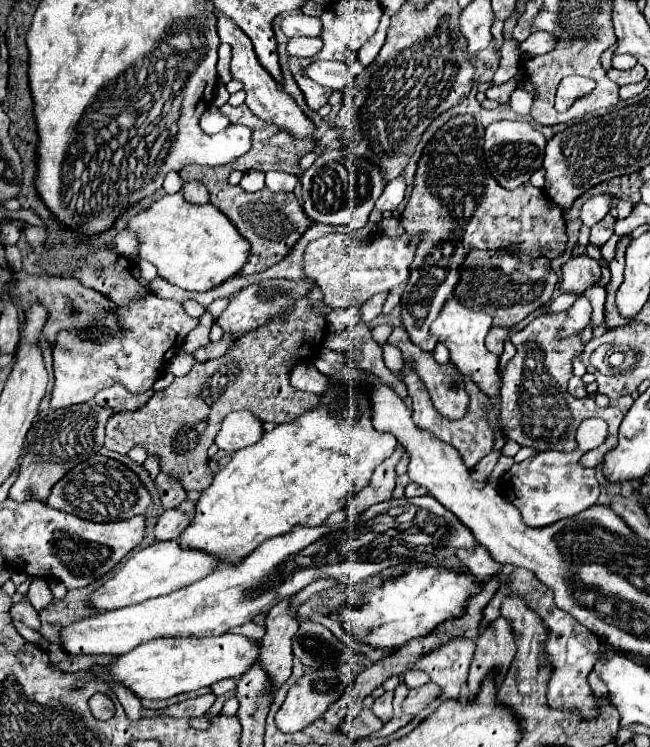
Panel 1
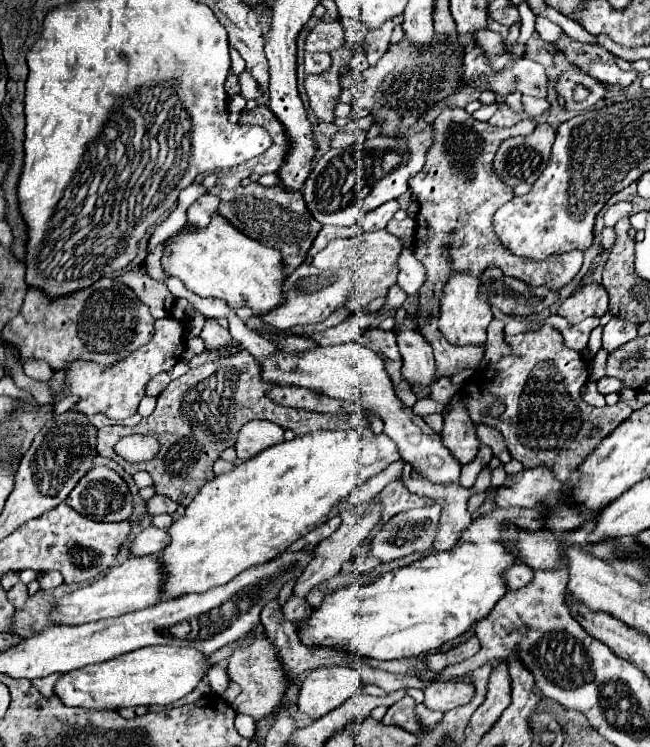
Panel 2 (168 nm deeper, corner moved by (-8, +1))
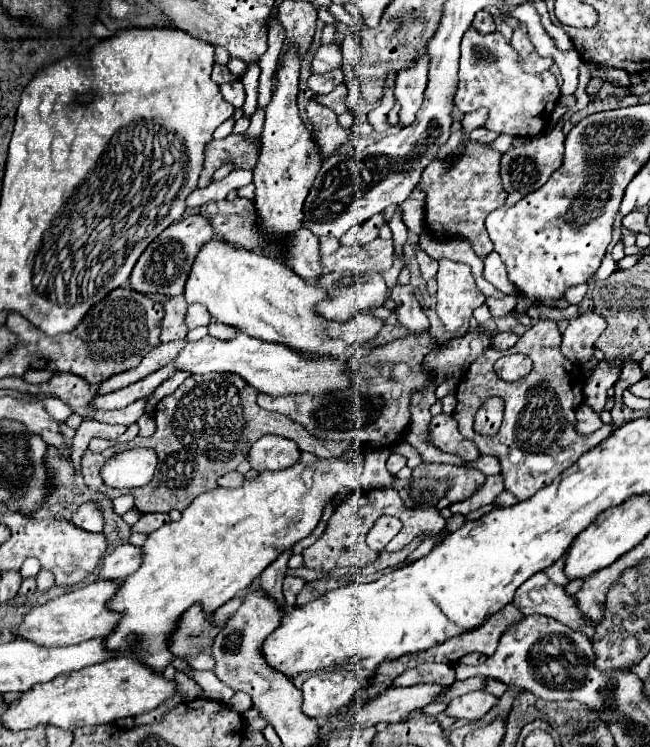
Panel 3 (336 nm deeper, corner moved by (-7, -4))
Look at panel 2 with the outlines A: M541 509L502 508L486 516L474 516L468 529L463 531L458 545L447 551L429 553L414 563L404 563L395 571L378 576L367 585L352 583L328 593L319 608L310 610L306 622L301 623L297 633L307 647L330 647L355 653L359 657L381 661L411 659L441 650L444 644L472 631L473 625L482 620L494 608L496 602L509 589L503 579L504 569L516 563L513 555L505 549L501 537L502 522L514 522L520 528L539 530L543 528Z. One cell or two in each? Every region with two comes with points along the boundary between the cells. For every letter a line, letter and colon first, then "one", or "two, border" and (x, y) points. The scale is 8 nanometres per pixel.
A: one

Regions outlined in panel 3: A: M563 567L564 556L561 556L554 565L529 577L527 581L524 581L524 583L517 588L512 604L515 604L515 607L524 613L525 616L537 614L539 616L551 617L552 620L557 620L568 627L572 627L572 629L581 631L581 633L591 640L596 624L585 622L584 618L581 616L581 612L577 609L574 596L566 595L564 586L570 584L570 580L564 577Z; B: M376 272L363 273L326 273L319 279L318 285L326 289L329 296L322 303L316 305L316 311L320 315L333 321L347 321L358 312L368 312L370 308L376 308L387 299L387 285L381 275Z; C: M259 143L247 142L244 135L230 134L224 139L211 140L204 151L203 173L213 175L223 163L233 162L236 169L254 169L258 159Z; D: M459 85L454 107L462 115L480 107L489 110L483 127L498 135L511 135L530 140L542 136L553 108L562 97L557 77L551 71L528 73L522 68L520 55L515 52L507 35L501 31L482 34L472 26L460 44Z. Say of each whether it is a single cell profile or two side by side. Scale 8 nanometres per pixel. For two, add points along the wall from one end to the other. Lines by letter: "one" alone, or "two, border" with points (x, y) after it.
A: two, border (544, 571), (557, 584), (563, 586)
B: one
C: one
D: one

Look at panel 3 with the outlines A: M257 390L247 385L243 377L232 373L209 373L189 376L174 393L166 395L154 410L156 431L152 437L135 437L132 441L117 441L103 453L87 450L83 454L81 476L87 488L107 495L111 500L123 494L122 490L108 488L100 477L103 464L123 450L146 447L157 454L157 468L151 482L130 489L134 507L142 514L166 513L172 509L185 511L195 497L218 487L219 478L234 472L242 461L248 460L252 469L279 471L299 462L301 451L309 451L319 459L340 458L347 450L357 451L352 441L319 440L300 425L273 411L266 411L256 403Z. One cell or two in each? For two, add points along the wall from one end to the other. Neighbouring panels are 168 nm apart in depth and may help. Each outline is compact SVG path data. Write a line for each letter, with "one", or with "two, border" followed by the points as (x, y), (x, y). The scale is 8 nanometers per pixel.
A: two, border (300, 451), (290, 438), (279, 434), (267, 434), (261, 436), (250, 447), (248, 459)

